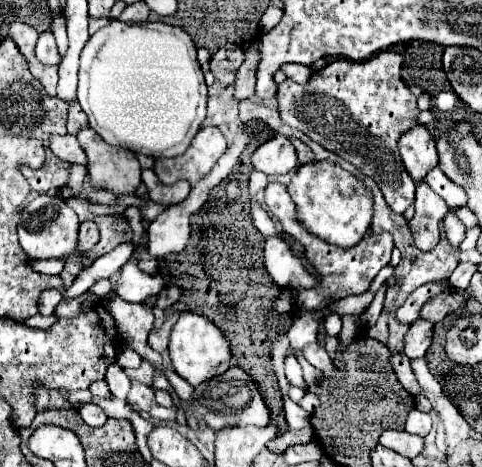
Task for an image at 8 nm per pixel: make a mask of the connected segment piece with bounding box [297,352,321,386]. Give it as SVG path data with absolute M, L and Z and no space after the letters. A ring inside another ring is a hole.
M299 352L297 354L297 360L299 360L299 364L301 364L301 368L303 368L303 376L305 376L305 382L311 386L311 384L315 384L319 378L321 378L321 372L319 370L315 370L305 358L303 358L303 354Z

